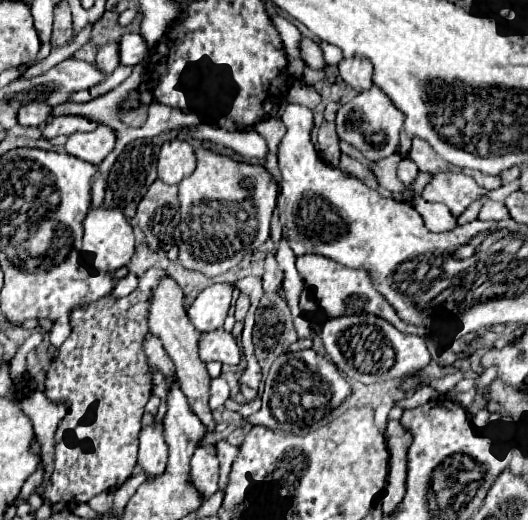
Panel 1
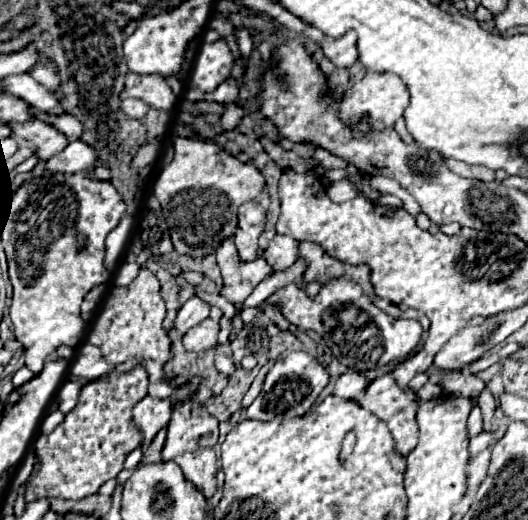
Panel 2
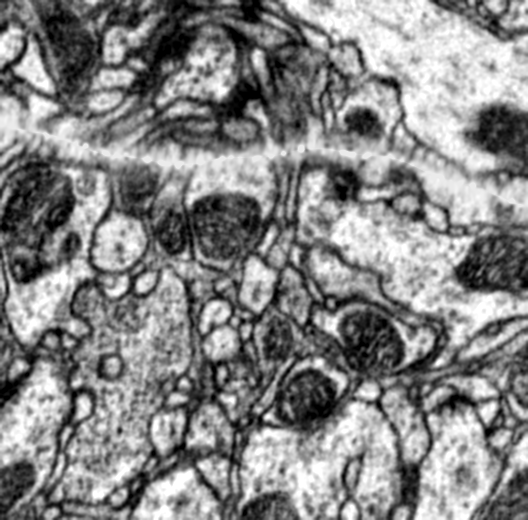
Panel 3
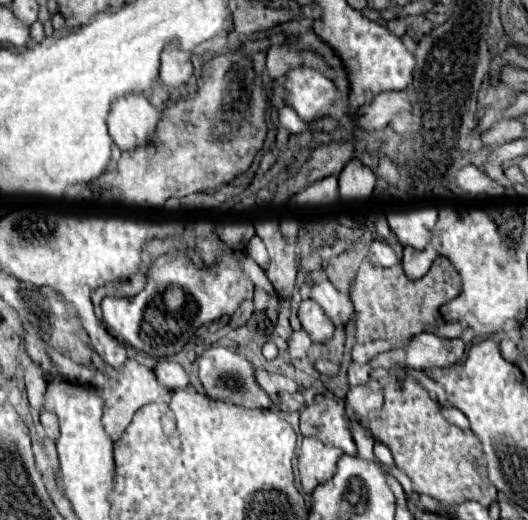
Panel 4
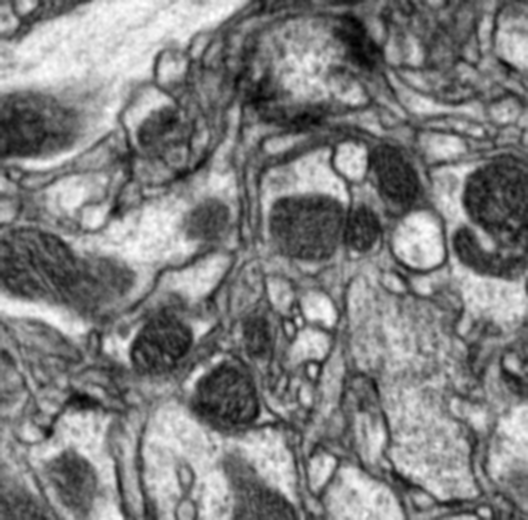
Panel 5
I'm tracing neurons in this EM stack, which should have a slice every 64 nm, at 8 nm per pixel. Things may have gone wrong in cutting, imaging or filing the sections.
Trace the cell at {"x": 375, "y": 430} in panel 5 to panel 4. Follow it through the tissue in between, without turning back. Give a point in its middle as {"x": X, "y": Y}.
{"x": 364, "y": 399}

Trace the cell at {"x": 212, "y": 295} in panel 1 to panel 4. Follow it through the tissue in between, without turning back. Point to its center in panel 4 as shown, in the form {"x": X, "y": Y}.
{"x": 338, "y": 307}

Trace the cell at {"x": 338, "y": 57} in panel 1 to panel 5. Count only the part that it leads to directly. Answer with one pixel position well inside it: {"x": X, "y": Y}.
{"x": 197, "y": 49}

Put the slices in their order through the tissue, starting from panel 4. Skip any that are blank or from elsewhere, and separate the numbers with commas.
4, 2, 3, 5, 1

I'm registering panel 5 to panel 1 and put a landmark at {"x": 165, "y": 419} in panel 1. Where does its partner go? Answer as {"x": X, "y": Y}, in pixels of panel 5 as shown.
{"x": 362, "y": 419}

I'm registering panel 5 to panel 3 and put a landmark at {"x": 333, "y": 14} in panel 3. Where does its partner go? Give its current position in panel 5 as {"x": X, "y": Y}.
{"x": 186, "y": 15}

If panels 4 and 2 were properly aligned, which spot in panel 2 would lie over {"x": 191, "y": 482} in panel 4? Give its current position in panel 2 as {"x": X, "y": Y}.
{"x": 329, "y": 492}

